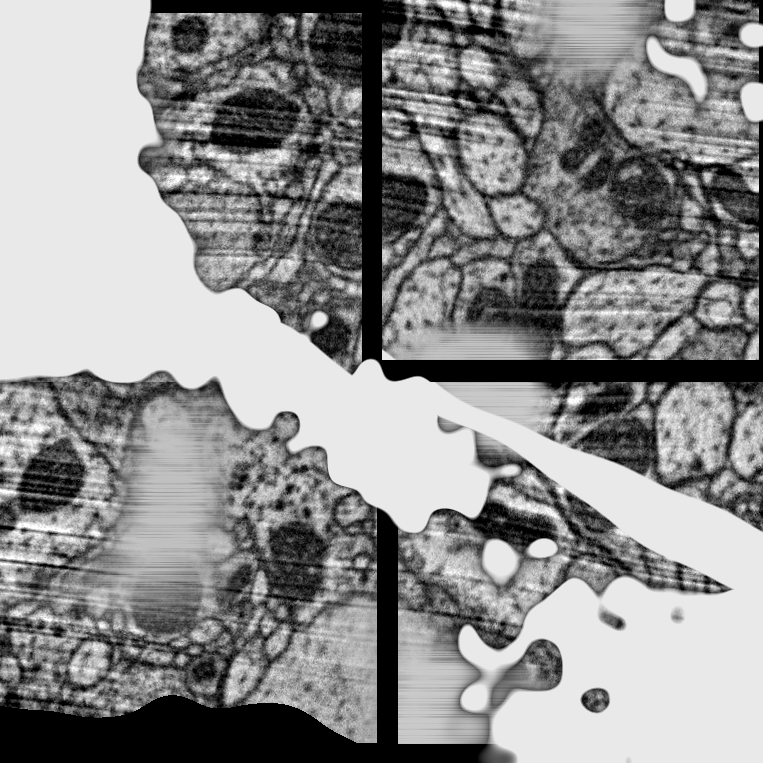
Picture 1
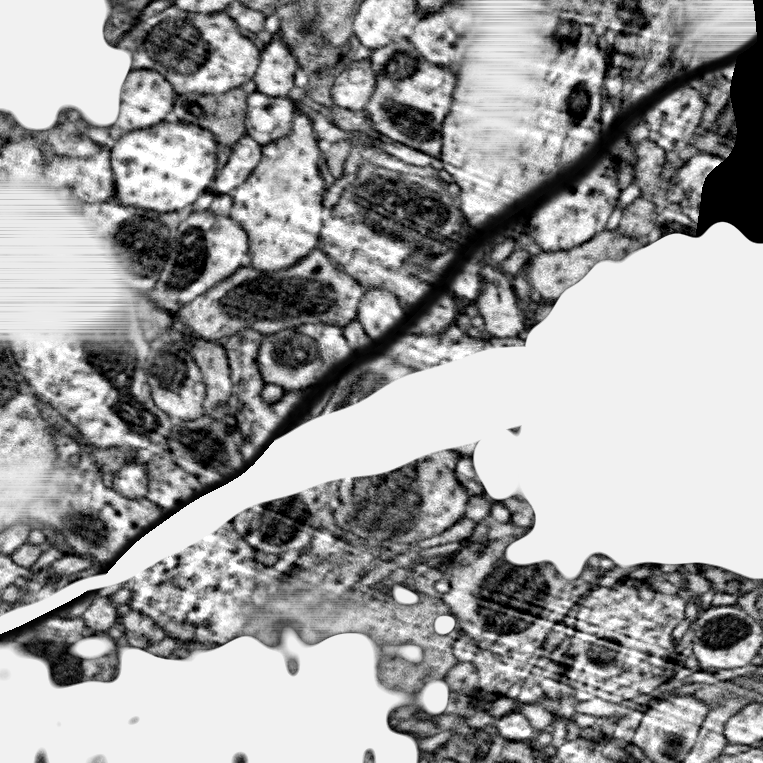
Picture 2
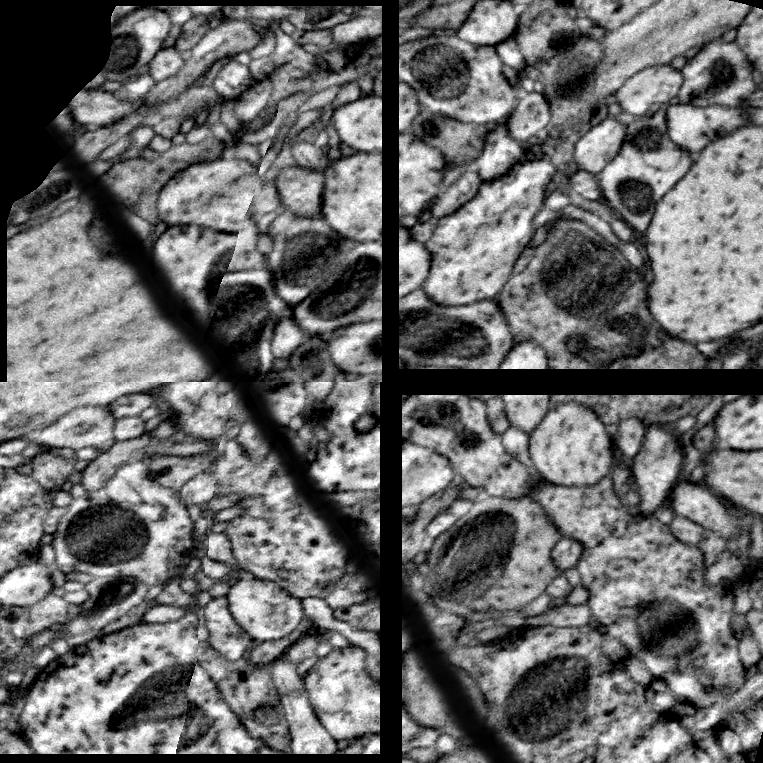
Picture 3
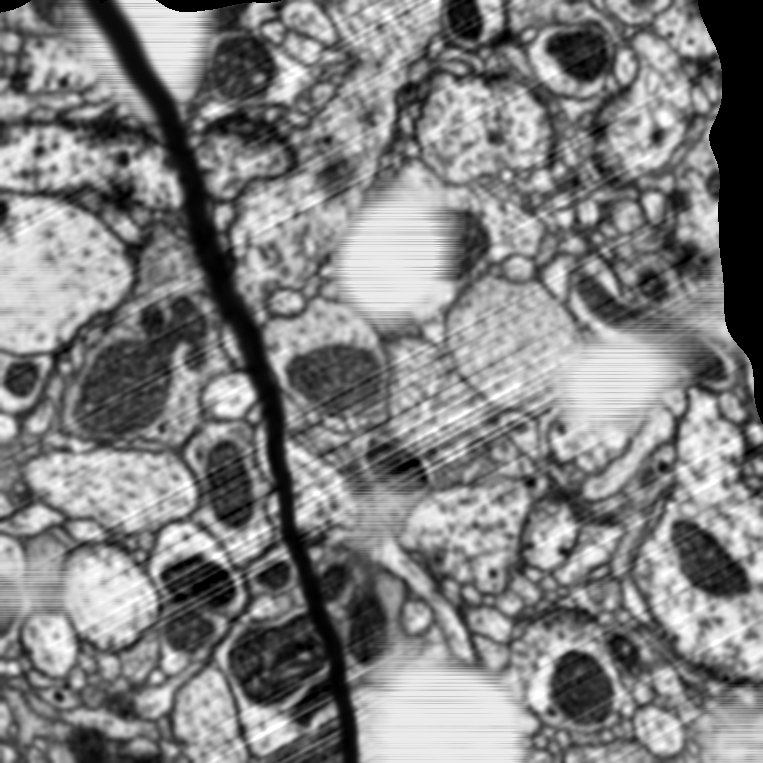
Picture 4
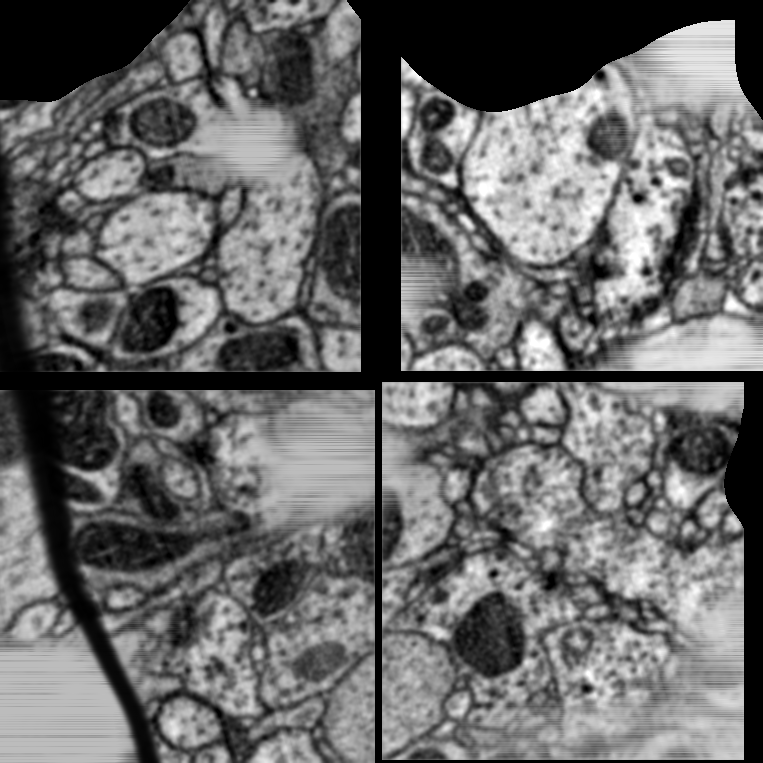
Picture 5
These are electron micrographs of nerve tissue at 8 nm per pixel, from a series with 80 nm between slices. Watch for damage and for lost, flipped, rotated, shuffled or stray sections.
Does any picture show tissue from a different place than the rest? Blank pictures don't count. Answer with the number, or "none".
none

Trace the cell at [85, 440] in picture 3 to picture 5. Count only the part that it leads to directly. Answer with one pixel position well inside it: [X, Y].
[36, 621]

